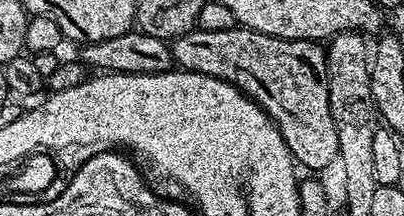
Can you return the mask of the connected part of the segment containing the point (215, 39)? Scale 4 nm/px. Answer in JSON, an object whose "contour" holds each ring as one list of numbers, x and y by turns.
{"contour":[[198,27,176,37,170,42,171,60,180,69,216,77,236,85,251,100,256,101,271,116,279,128,292,157,307,171,327,169,336,164,339,155,337,127,333,127,333,115,329,115,329,91,327,90,327,54,322,44,314,41,290,41,258,33,252,29,236,27,225,31,205,31]]}

